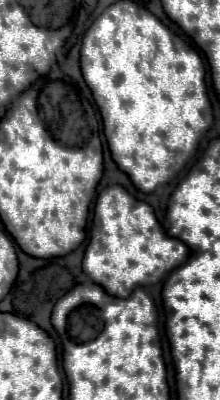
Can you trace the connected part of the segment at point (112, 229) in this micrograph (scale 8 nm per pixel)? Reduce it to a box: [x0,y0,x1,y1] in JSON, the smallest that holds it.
[84,186,190,298]

